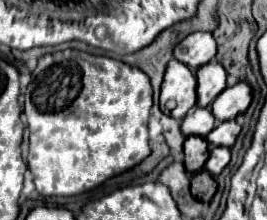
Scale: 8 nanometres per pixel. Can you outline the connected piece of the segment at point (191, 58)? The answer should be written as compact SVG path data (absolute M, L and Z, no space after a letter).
M193 32L183 42L179 42L173 50L175 58L189 66L191 70L197 70L199 66L207 64L217 52L215 40L209 32Z

